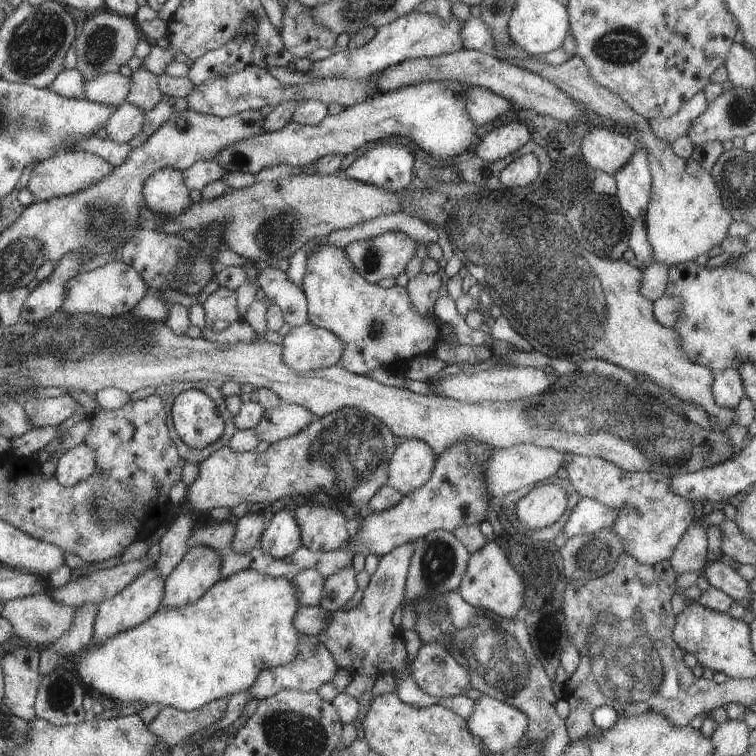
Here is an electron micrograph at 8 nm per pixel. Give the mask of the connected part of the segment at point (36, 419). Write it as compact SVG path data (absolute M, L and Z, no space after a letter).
M69 394L57 398L30 398L23 408L34 428L58 427L73 414L80 412L81 405Z

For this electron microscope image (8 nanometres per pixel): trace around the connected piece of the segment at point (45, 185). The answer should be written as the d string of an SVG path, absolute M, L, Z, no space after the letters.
M64 149L33 166L27 188L40 201L63 195L72 195L74 192L91 187L93 183L109 174L112 168L103 157L96 154Z

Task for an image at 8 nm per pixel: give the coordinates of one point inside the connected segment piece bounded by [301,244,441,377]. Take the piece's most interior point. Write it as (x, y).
(380, 328)

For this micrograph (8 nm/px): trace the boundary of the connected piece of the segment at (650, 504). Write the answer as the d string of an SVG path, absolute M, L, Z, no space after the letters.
M571 453L565 456L563 468L576 491L582 497L598 500L619 511L612 528L620 536L625 553L644 565L671 559L676 546L682 542L683 533L692 526L695 514L690 500L671 492L670 477L652 472L625 472L599 457Z

